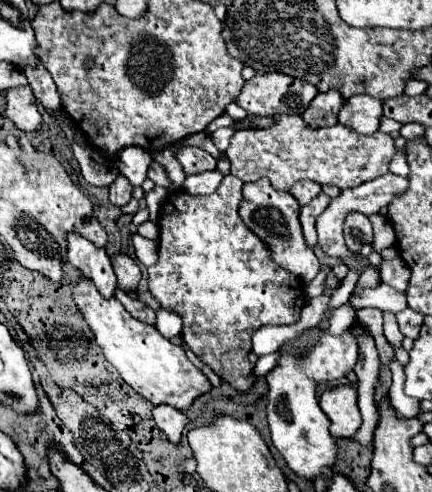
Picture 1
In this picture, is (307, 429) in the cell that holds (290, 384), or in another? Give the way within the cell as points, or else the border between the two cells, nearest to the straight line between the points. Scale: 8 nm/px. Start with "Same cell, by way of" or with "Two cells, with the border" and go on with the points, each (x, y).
Same cell, by way of (298, 407)

